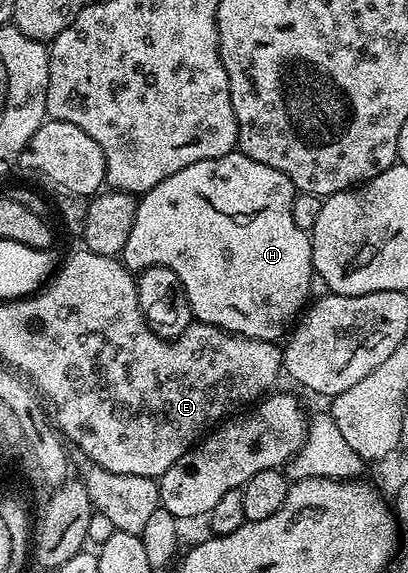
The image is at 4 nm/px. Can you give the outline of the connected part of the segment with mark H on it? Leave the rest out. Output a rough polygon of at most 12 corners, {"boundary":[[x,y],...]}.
{"boundary":[[240,150],[138,199],[119,259],[280,341],[314,274],[287,174]]}

